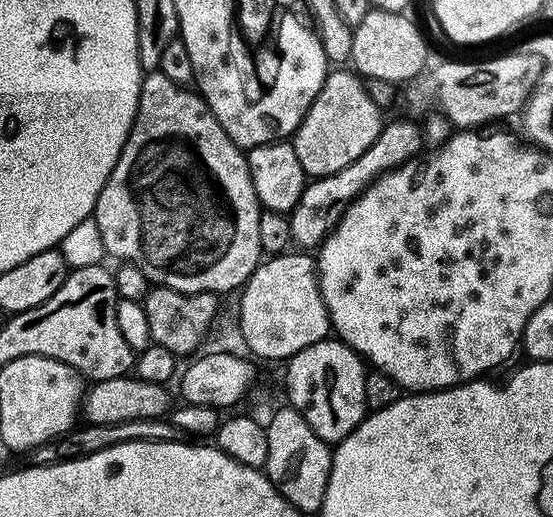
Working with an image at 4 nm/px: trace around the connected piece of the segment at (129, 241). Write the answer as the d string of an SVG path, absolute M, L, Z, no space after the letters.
M159 72L145 73L142 80L138 112L134 116L132 131L128 133L128 139L124 145L124 150L134 150L134 148L138 150L134 158L127 159L123 155L120 157L120 166L128 168L128 171L123 174L123 169L117 168L109 176L108 183L104 185L96 201L94 217L98 224L98 232L102 232L105 255L112 257L113 254L114 257L121 258L124 262L133 262L149 278L149 283L174 288L178 292L187 294L210 292L217 296L224 296L227 290L239 291L262 261L260 237L258 236L258 220L262 207L254 192L254 180L250 180L250 168L245 151L236 146L234 140L230 140L230 136L226 136L226 128L222 128L222 124L218 124L214 112L210 112L210 108L195 89L174 84L170 80L170 76Z

